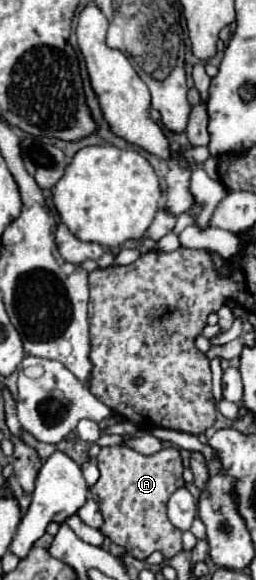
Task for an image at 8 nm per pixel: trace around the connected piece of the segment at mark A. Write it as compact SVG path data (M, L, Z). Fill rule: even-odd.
M115 445L101 447L97 459L101 475L97 483L89 487L89 493L103 513L103 525L99 531L115 545L125 547L125 551L139 561L155 551L161 551L165 559L175 557L183 549L181 531L167 519L167 501L173 491L185 485L179 449L167 447L153 455L141 455L127 445Z

